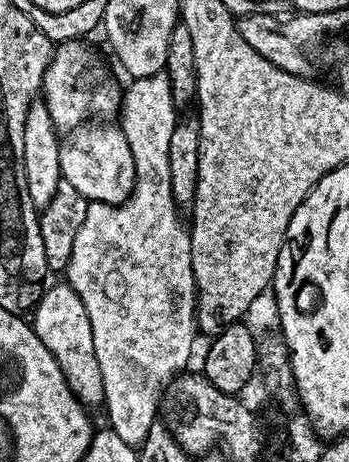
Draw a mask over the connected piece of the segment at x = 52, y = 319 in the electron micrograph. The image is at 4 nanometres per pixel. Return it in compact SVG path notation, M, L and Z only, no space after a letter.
M50 286L41 293L40 301L36 303L31 315L33 318L30 318L30 325L36 331L38 340L42 340L42 344L46 344L54 356L58 368L62 368L62 376L77 400L85 408L103 407L102 368L98 368L98 355L94 353L94 332L90 332L90 316L86 316L86 308L82 308L82 300L78 300L78 292L74 292L72 286Z

